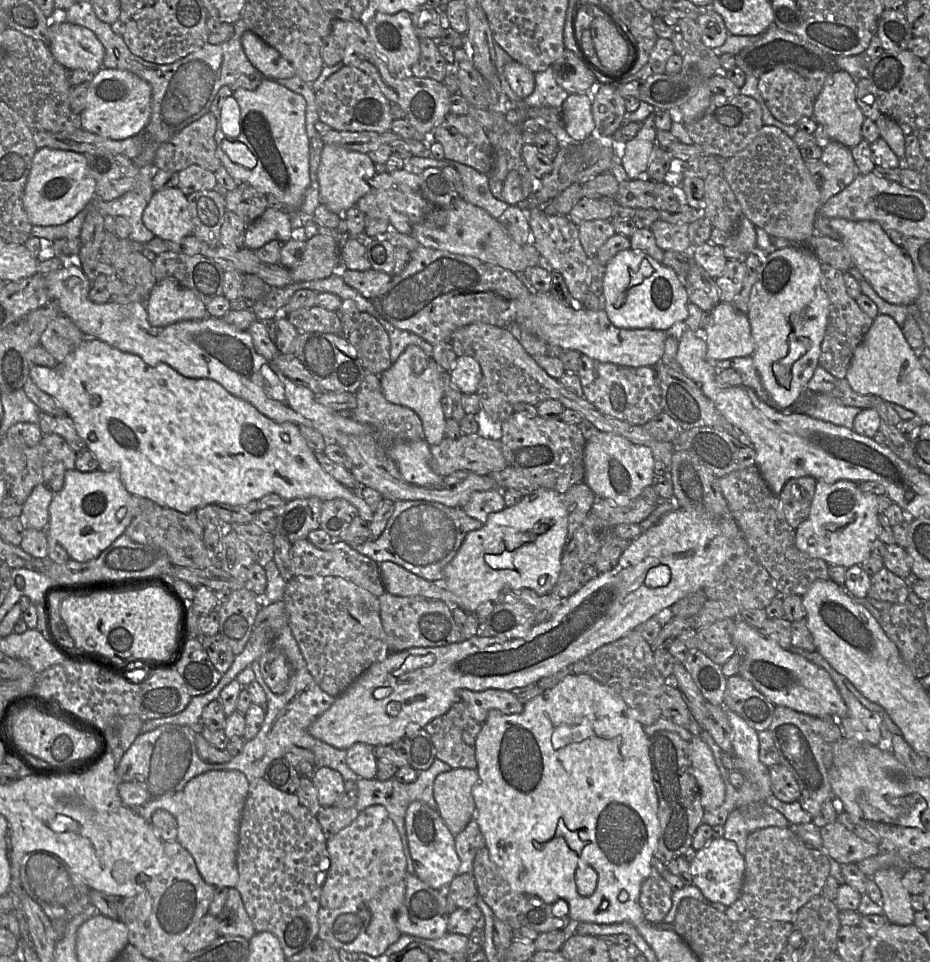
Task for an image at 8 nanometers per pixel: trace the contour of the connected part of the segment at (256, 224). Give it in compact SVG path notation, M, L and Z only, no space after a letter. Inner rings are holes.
M267 208L253 223L247 226L244 244L251 250L256 250L272 240L283 243L293 237L291 219L284 211Z

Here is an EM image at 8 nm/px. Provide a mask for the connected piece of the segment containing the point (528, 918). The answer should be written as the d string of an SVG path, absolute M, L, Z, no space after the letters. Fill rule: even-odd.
M525 894L526 905L520 913L521 926L527 926L536 932L550 932L563 930L570 921L570 917L557 917L552 913L552 904L544 903L538 896Z

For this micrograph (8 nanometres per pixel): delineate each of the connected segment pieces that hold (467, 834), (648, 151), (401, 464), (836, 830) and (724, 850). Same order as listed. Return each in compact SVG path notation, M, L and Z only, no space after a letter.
M472 819L465 829L455 836L455 849L460 860L457 874L472 873L475 855L485 846L478 823Z
M654 113L643 122L636 136L623 146L620 164L628 179L645 176L653 149L657 145Z
M425 440L394 441L389 456L397 464L402 478L410 484L431 486L443 480L431 469L430 445Z
M835 820L820 828L824 851L840 864L858 863L882 852L880 845L863 840Z
M724 837L713 838L696 852L690 862L690 873L692 884L698 887L706 898L728 907L740 898L745 874L745 859L735 842Z

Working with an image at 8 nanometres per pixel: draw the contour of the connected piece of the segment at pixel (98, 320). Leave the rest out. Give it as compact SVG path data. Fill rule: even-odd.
M68 261L64 268L46 274L46 286L51 300L59 305L62 314L70 318L86 338L95 338L122 352L135 354L150 366L165 363L184 377L213 381L276 422L291 422L314 428L324 437L326 445L335 444L339 434L366 436L374 433L375 429L371 425L358 422L348 415L318 403L310 389L287 378L272 361L257 353L252 337L246 330L237 330L222 318L207 316L201 320L181 321L165 327L152 326L145 305L140 302L126 304L114 301L103 304L92 302L88 296L90 280L77 261Z

